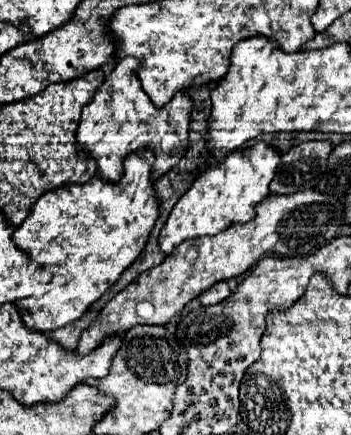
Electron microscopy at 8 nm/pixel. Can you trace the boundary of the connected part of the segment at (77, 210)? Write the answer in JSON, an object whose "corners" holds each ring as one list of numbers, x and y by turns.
{"corners":[[142,148,124,160,124,174,118,182,108,182,96,174,90,182,64,184,62,188,40,196,28,220,16,228,16,244,20,244,20,248,24,248,24,252,28,252,36,264,54,264,58,266,58,272,46,284,38,284,32,296,16,300,20,316,28,328,50,332,76,322,90,308,90,304,96,302,106,288,110,288,144,252,150,232,160,216,160,200,152,182,154,160,154,154,148,148]]}

